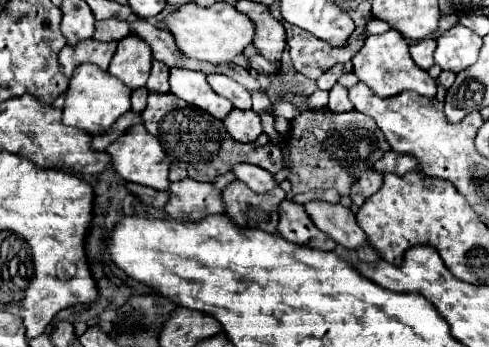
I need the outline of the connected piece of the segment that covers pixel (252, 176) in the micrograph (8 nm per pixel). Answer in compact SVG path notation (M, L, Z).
M239 163L231 169L235 173L235 177L239 181L243 181L251 191L255 193L265 193L265 191L271 191L277 183L273 179L273 175L265 169L259 169L255 165L247 165L247 163Z

